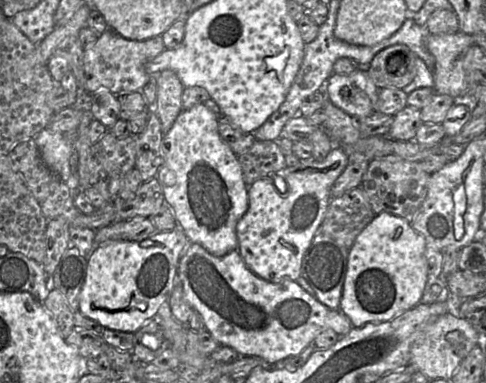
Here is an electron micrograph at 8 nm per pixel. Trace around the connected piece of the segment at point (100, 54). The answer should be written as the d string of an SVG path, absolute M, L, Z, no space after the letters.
M111 29L106 30L92 46L84 49L84 90L88 93L109 90L117 96L141 90L150 79L146 63L165 49L162 35L137 41L126 39Z

